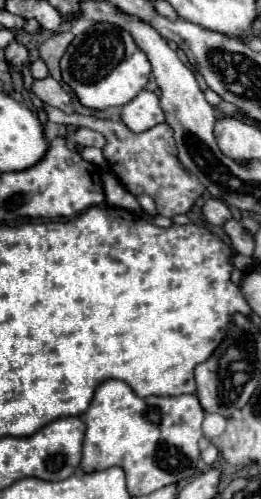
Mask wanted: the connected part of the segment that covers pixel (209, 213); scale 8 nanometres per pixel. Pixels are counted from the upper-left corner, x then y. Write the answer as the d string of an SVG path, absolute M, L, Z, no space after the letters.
M218 198L206 200L202 212L204 212L204 218L208 220L208 224L212 224L212 226L224 226L232 218L228 206Z

